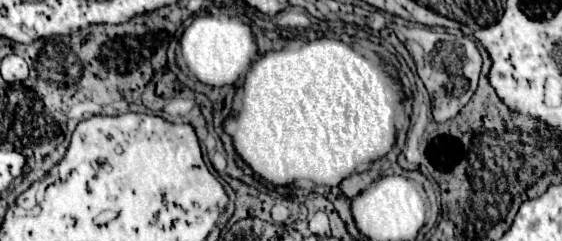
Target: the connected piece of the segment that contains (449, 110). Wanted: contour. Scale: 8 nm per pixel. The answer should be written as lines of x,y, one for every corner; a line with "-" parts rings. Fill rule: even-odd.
426,26
404,28
400,32
400,38
402,38
402,44
406,46
406,50
410,52
412,60
416,64
416,72
432,98
434,120
446,122
446,120
454,118
466,106
466,102
472,98
472,94
478,86
482,58
480,58
480,52
478,52
474,40
468,36
434,32

